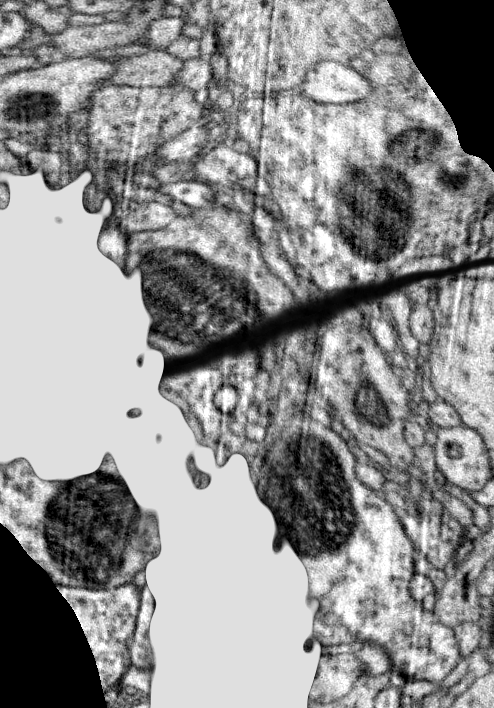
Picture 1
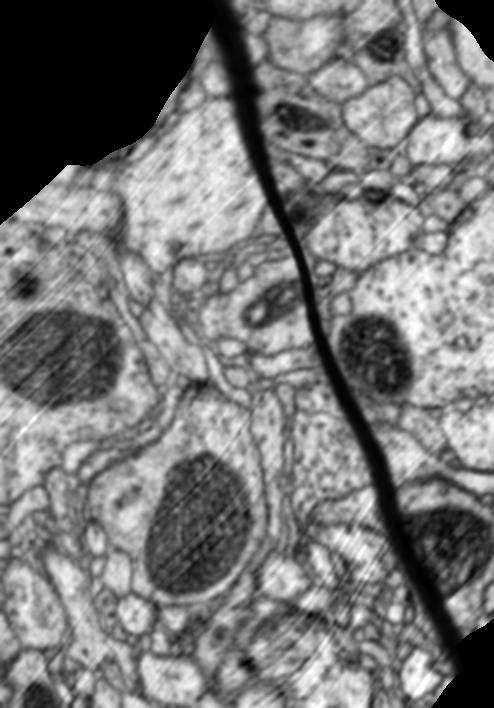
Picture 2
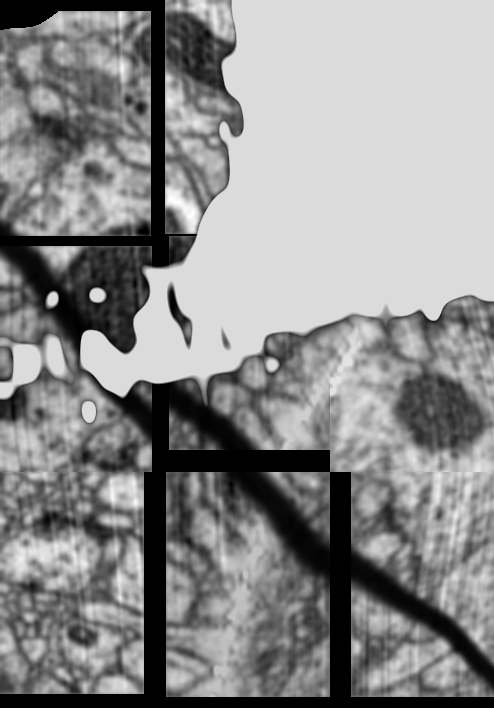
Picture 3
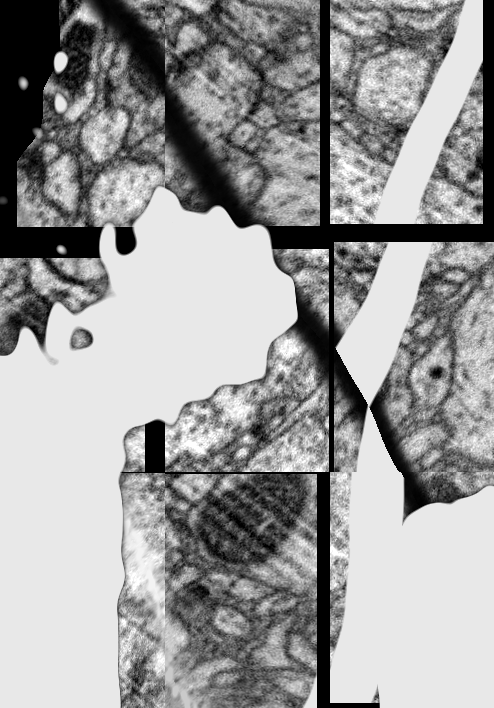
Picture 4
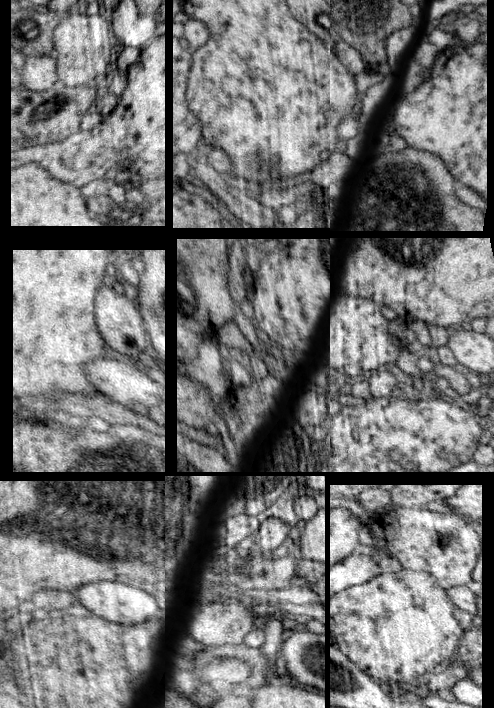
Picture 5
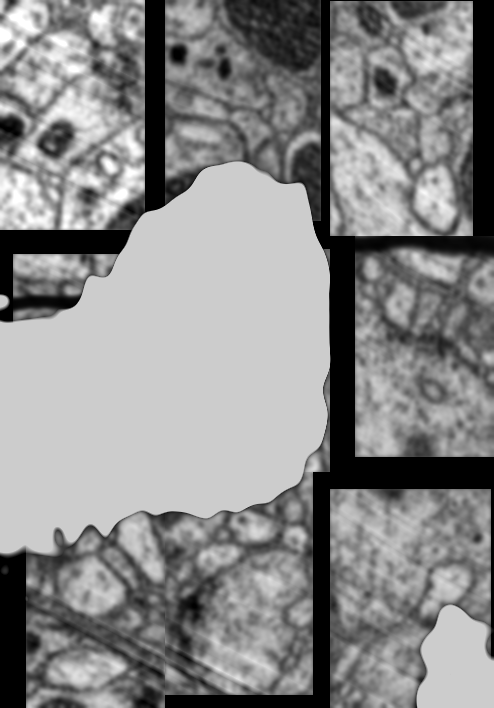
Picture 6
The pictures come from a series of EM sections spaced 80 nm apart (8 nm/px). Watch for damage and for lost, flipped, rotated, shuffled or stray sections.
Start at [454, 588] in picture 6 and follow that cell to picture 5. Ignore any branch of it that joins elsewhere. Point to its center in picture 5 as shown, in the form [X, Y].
[117, 603]

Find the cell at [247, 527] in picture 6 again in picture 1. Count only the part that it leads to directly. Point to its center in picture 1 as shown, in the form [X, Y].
[197, 195]

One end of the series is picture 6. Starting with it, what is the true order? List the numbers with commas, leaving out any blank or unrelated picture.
6, 3, 1, 2, 5, 4

